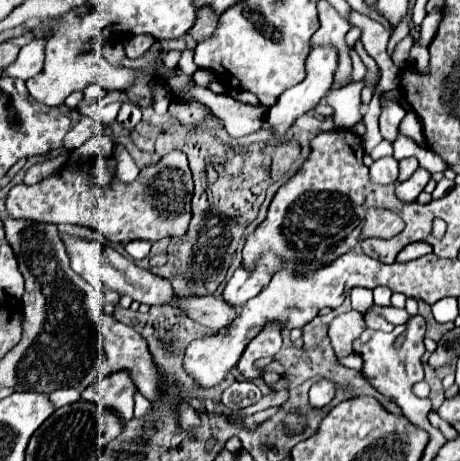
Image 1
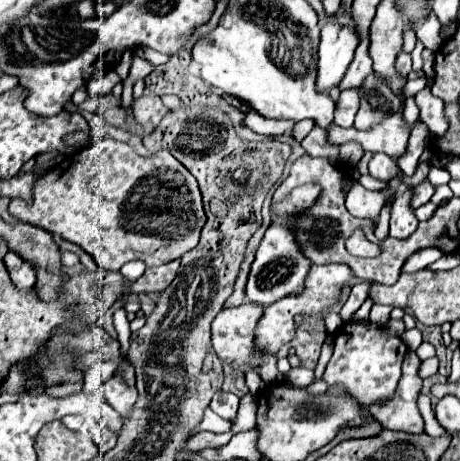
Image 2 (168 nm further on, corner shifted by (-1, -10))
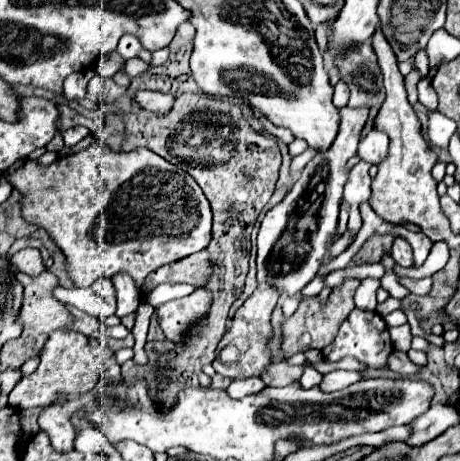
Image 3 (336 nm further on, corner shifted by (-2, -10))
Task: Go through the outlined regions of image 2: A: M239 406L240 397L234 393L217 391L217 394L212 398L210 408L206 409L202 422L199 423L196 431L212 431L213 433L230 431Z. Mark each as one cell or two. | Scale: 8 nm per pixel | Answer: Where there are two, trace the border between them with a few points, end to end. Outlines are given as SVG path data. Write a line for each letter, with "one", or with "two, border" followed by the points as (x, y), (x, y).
A: two, border (208, 408), (211, 408), (223, 418), (232, 421)

